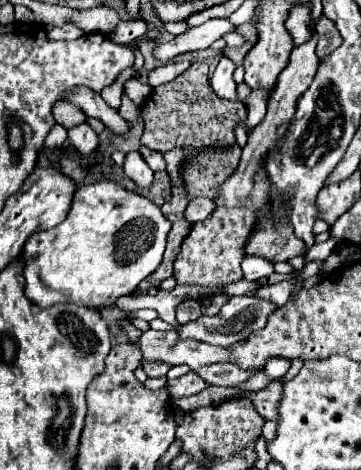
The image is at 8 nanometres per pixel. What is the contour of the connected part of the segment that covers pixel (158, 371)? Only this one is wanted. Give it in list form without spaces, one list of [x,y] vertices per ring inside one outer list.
[[[143,361],[141,365],[143,365],[143,369],[145,369],[147,377],[165,377],[165,375],[167,375],[167,371],[171,369],[171,365],[161,363],[161,361],[153,361],[153,363]]]

